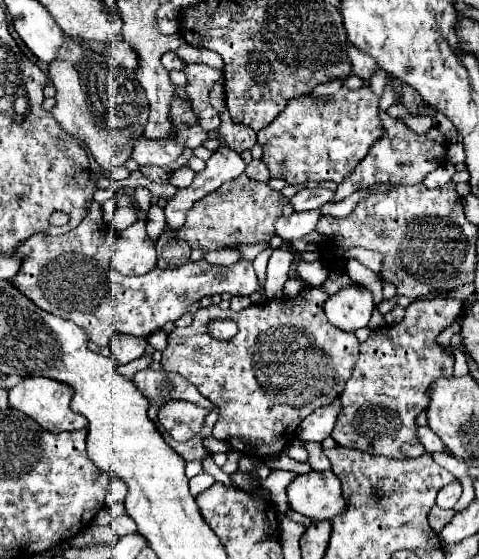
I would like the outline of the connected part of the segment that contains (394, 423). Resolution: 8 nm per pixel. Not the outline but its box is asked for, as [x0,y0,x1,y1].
[331,298,463,460]

